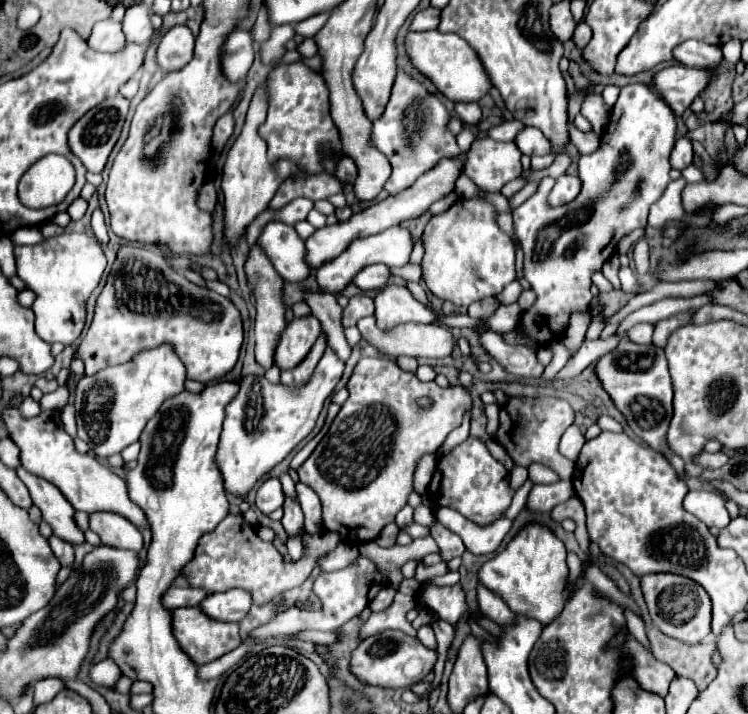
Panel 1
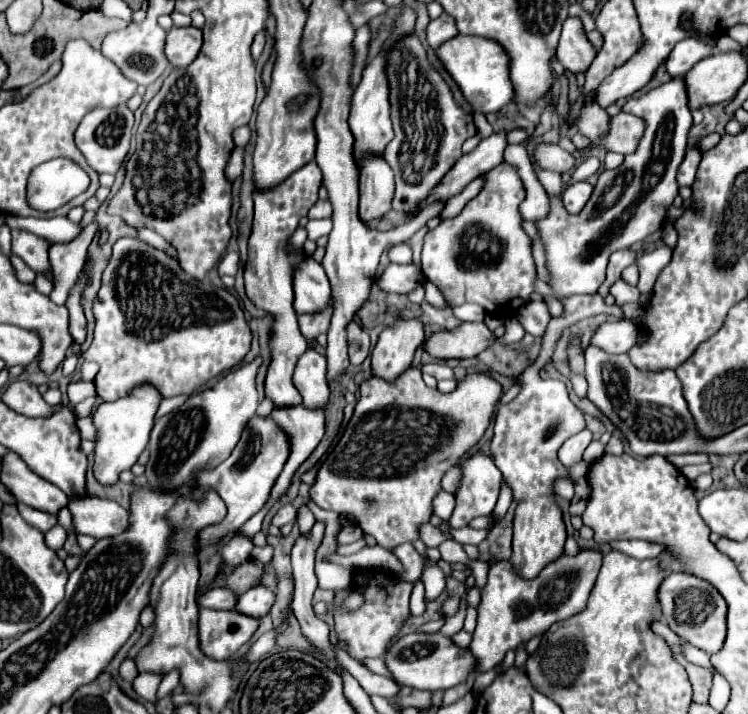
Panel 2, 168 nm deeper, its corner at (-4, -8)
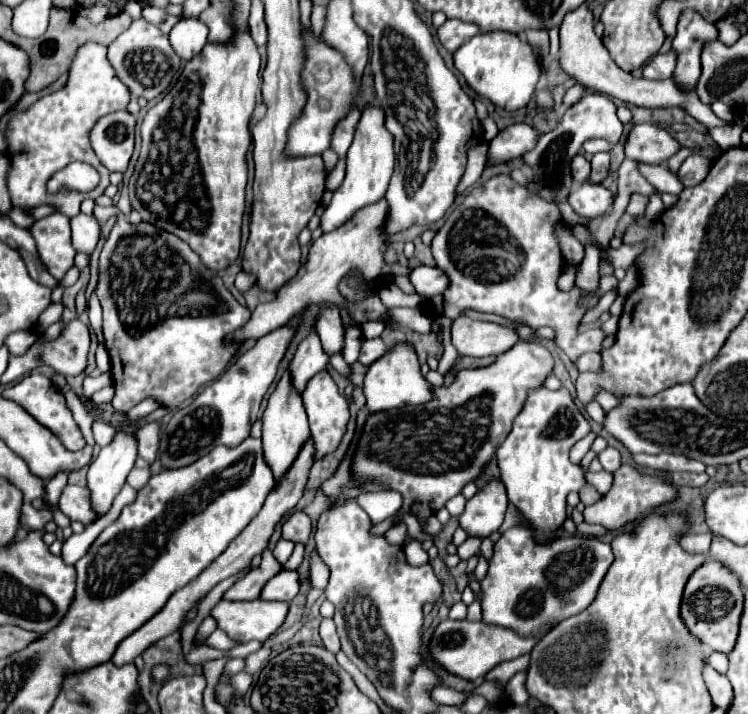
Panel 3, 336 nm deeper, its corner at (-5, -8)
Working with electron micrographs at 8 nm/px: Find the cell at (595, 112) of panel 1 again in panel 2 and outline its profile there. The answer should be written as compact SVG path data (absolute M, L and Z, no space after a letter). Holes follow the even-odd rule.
M621 112L621 114L609 118L609 128L599 138L599 142L591 142L591 146L583 148L579 154L581 154L581 158L585 158L587 152L597 146L605 148L609 152L619 152L619 154L635 152L635 144L639 142L641 134L643 134L643 120L639 120L637 116L627 118L627 114Z

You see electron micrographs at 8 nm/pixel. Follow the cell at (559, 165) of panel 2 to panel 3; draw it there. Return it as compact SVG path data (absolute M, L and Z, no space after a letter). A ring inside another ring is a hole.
M582 154L572 160L572 176L576 182L584 182L590 176L590 162Z

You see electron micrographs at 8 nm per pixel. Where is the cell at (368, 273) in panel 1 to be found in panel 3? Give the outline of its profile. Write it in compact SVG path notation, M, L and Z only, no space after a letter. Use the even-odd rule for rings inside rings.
M416 266L410 274L410 280L412 280L416 292L424 298L444 294L444 290L450 284L448 276L440 268L432 268L432 266Z

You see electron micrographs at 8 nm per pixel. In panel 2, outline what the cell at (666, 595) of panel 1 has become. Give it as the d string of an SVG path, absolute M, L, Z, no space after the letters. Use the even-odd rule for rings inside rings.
M673 572L661 582L657 590L657 600L665 622L679 638L691 642L695 648L701 648L709 654L719 652L725 640L727 604L719 596L719 592L711 588L711 584L705 584L705 580L699 580L685 572Z

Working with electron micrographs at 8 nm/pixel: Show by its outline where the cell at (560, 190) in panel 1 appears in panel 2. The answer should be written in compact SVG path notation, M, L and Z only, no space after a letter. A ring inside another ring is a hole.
M577 182L573 186L569 186L565 192L563 192L563 204L567 208L567 212L575 214L583 208L583 204L589 200L593 192L593 186L589 182Z

